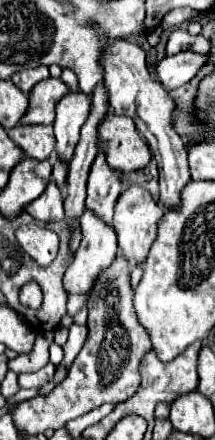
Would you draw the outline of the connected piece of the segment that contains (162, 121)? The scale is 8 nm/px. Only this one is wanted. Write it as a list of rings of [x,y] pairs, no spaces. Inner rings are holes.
[[[117,41],[115,45],[109,45],[103,59],[103,69],[105,69],[105,85],[109,89],[109,101],[115,113],[127,115],[135,121],[139,133],[147,139],[153,159],[159,165],[159,185],[161,185],[161,203],[167,209],[175,209],[179,205],[179,193],[181,189],[189,183],[189,167],[187,167],[187,149],[183,145],[183,139],[173,127],[173,109],[175,103],[169,95],[169,91],[161,85],[155,83],[153,77],[149,75],[149,69],[145,65],[145,53],[139,45],[131,41]]]

